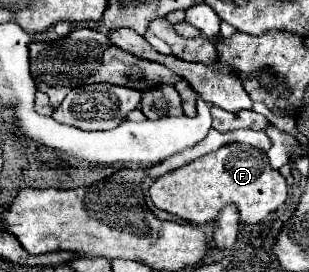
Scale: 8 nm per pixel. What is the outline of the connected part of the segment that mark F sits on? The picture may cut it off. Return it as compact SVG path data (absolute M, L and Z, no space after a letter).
M229 143L159 179L149 189L153 205L193 225L213 223L221 209L235 205L243 225L259 223L287 199L285 177L269 165L265 151L245 143Z

